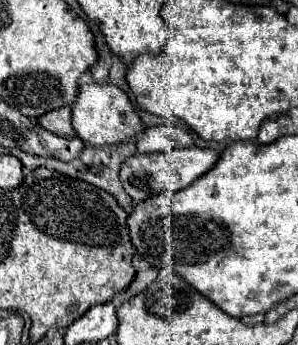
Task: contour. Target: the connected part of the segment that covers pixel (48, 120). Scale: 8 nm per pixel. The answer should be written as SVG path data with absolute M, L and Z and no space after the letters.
M61 107L61 109L41 115L39 123L59 137L73 137L75 135L73 125L71 125L71 107Z

